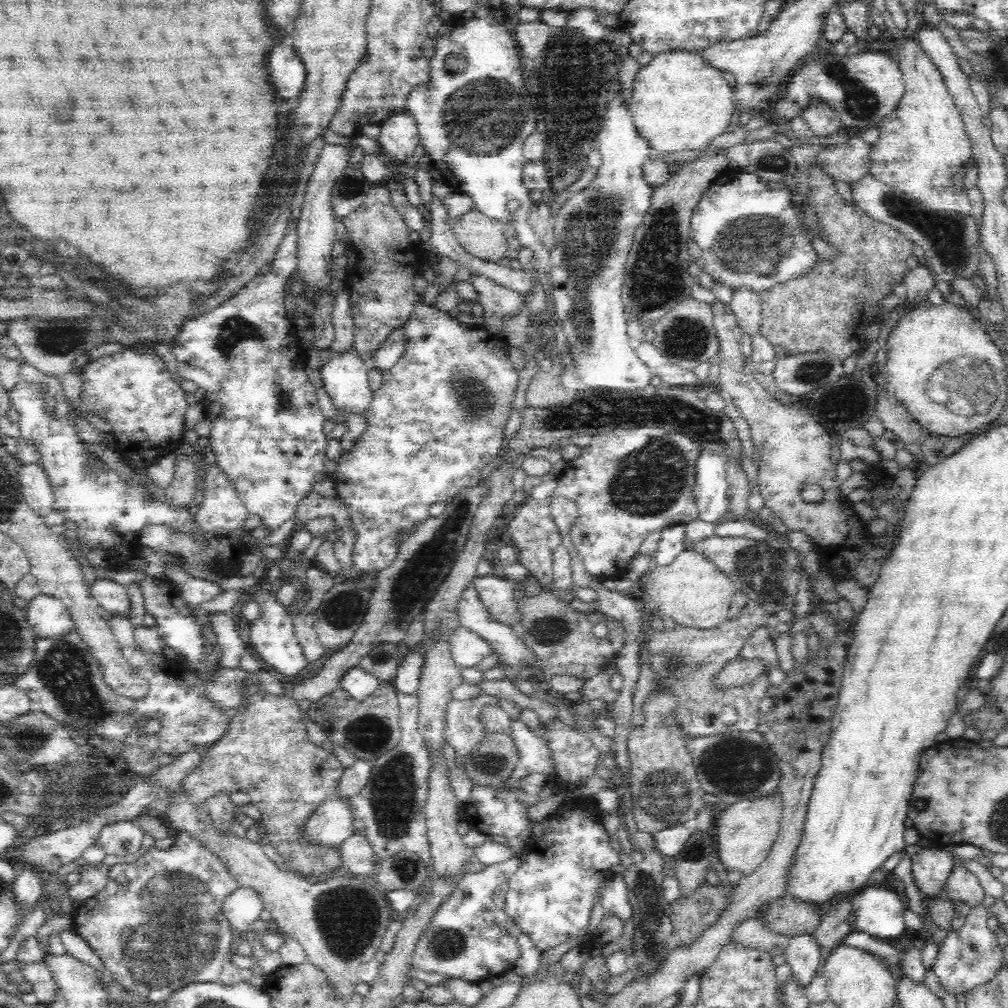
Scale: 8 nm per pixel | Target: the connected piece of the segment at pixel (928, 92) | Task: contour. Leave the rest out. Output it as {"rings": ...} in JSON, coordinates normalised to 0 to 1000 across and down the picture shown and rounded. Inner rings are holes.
{"rings":[[[907,35],[897,38],[897,43],[892,44],[889,62],[896,75],[898,90],[889,109],[869,126],[872,137],[863,145],[861,173],[905,193],[925,208],[960,214],[964,205],[953,181],[965,153],[963,139],[945,95],[937,76]]]}

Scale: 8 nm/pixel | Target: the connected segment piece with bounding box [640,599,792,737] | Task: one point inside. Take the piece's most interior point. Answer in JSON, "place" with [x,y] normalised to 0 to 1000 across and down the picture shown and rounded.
{"place":[680,655]}

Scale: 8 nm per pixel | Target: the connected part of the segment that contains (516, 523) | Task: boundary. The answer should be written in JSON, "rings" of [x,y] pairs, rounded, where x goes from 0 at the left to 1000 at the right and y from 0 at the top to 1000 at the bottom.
{"rings":[[[524,490],[517,502],[504,511],[500,519],[501,527],[506,532],[506,539],[514,549],[515,559],[525,565],[528,576],[540,584],[549,581],[549,550],[559,537],[556,526],[546,512],[548,493],[542,496],[532,496]]]}

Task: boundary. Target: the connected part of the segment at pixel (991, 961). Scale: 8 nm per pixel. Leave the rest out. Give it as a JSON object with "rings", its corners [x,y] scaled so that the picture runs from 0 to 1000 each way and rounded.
{"rings":[[[975,897],[962,903],[958,917],[950,924],[940,925],[935,930],[931,948],[925,958],[935,980],[946,988],[958,988],[971,978],[984,972],[990,961],[997,956],[988,929],[978,918],[980,902]]]}

